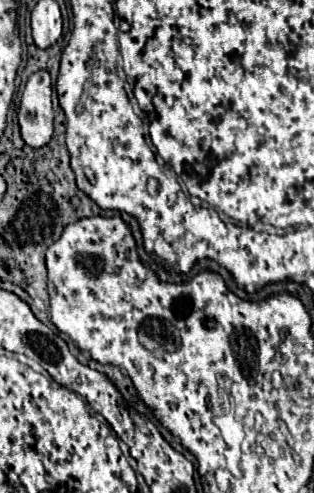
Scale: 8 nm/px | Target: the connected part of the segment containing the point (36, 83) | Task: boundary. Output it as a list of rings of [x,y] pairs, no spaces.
[[[38,70],[28,78],[18,110],[24,142],[32,148],[46,146],[52,138],[52,120],[52,78],[48,70]]]

